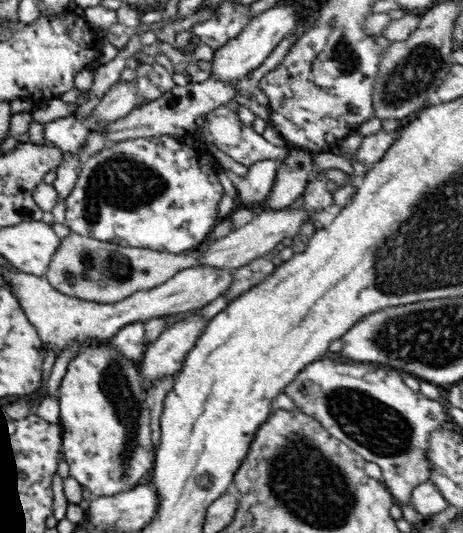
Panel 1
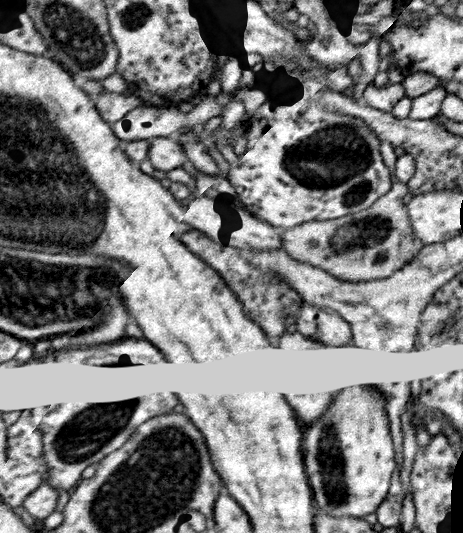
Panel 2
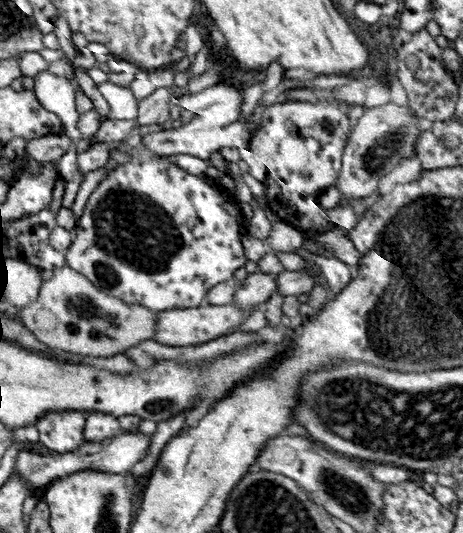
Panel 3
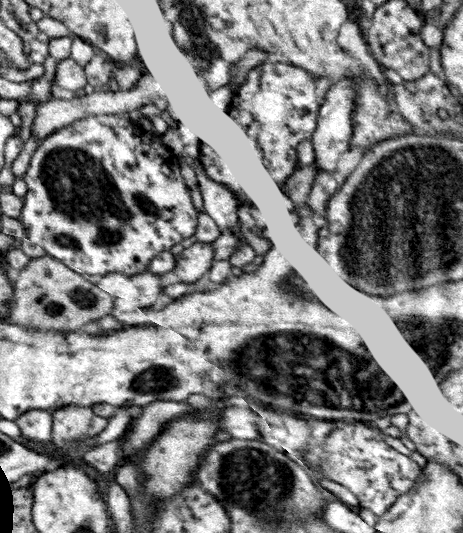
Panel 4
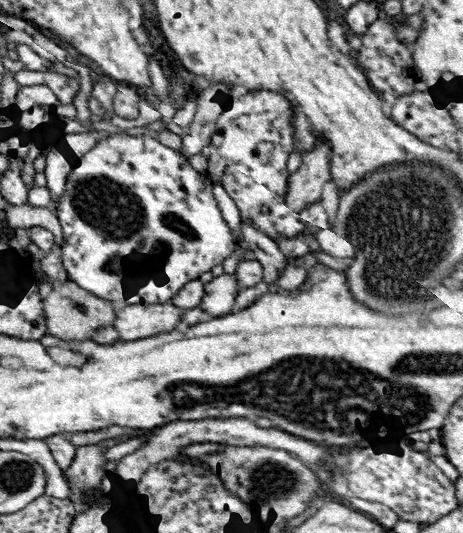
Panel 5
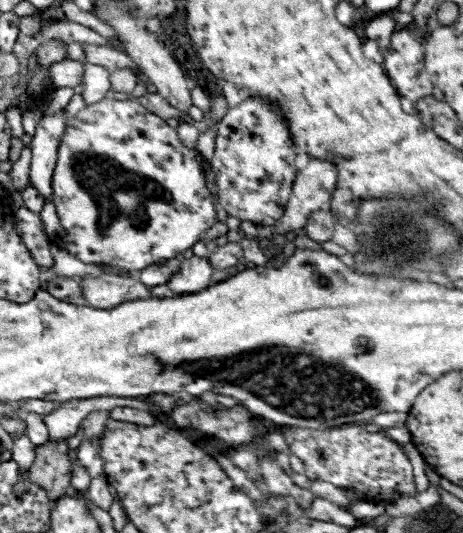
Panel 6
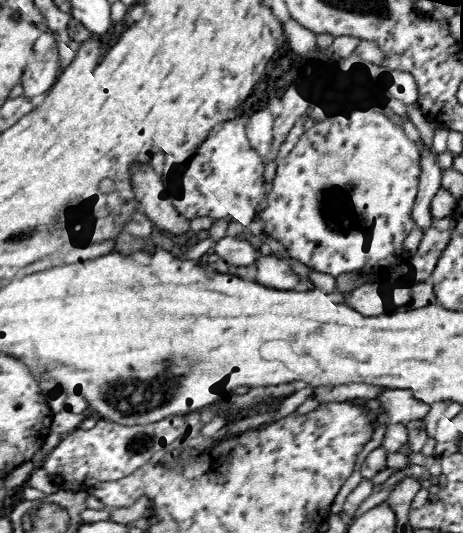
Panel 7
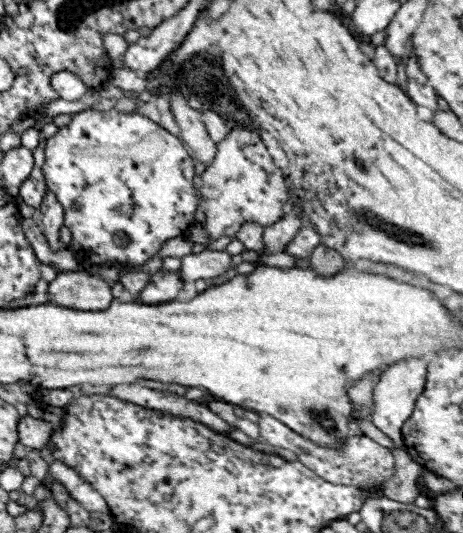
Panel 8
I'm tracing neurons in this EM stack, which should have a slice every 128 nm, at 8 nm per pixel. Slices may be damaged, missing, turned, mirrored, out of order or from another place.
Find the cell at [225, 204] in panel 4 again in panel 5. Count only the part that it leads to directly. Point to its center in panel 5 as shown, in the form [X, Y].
[266, 251]

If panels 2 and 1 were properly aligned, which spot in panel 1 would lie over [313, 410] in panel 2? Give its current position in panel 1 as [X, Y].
[144, 396]

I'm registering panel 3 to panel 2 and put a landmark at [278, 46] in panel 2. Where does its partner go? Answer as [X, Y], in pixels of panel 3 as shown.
[210, 141]

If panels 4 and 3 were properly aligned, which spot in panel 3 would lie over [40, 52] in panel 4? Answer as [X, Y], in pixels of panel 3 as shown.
[96, 87]

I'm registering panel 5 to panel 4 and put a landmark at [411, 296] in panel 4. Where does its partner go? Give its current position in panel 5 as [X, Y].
[427, 328]

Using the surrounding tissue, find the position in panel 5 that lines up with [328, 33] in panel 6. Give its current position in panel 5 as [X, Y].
[308, 38]

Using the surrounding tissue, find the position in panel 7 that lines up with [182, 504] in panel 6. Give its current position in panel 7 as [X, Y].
[271, 496]

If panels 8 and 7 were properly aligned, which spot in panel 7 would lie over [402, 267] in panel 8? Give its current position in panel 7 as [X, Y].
[51, 259]

